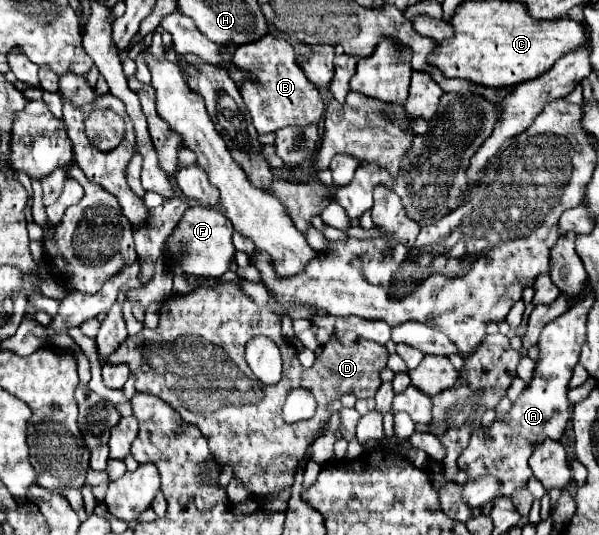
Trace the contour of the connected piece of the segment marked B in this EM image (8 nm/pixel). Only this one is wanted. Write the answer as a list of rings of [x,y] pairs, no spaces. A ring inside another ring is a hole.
[[[273,35],[263,37],[257,43],[241,45],[233,53],[235,65],[241,69],[247,69],[253,77],[257,77],[261,83],[245,83],[243,87],[243,99],[251,114],[251,119],[257,133],[275,133],[281,127],[287,125],[313,125],[319,123],[325,103],[321,99],[319,89],[301,73],[301,67],[297,65],[295,51],[285,39],[277,39]]]

